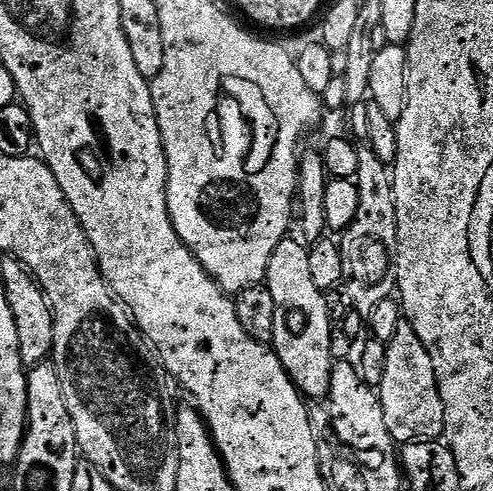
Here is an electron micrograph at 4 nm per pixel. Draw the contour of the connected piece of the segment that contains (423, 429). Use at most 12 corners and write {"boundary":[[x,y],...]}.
{"boundary":[[410,323],[386,344],[380,402],[398,445],[446,430],[432,357]]}

